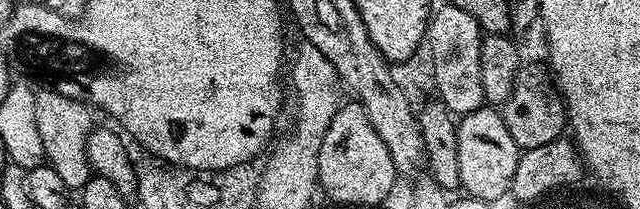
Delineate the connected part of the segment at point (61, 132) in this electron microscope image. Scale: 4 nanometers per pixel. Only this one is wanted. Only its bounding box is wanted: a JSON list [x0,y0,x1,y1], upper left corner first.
[35,87,93,190]

